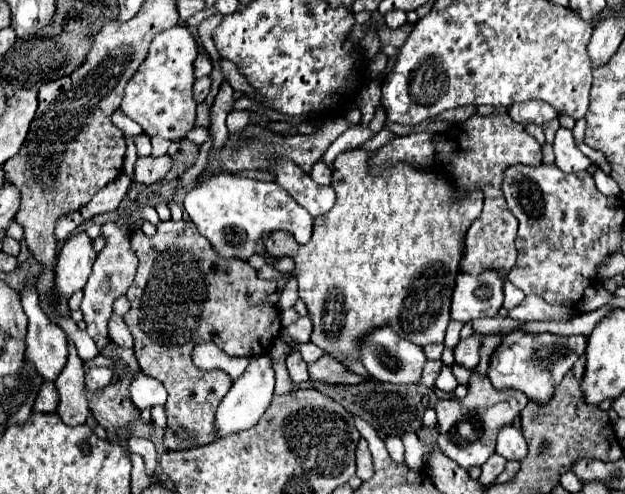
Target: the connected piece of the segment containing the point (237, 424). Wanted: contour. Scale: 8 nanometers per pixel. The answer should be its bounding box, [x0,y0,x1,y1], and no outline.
[215,356,275,438]

